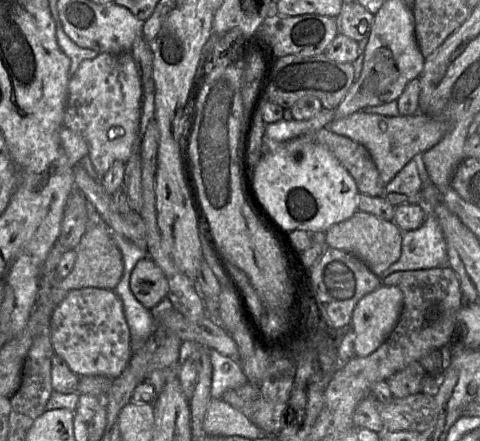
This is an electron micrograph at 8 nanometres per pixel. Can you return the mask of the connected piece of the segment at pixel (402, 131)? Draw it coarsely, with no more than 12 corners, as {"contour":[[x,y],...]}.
{"contour":[[358,111],[325,127],[362,144],[386,186],[450,130],[444,116]]}

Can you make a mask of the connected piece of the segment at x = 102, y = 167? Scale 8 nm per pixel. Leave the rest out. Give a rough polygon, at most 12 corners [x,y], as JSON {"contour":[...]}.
{"contour":[[130,52],[70,78],[63,125],[98,176],[139,151],[142,81]]}

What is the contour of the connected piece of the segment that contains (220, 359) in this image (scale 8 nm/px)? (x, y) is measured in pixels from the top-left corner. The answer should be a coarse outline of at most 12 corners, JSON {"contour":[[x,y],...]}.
{"contour":[[210,349],[210,397],[247,382],[238,359]]}

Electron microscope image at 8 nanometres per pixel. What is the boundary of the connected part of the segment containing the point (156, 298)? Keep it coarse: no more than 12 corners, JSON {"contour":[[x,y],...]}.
{"contour":[[150,257],[136,263],[129,286],[148,310],[166,298],[162,269]]}

